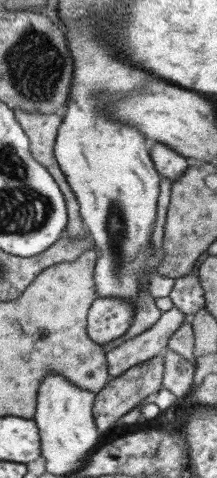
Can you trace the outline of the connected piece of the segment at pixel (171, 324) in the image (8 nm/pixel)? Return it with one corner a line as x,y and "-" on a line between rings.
173,306
162,311
147,330
104,352
109,378
117,377
126,369
161,353
169,337
184,322
185,317
184,313

